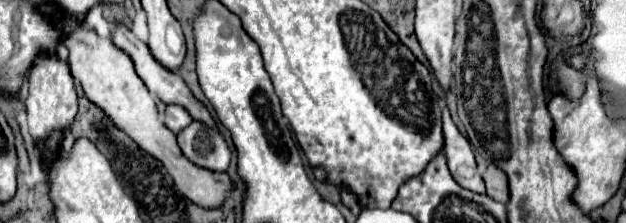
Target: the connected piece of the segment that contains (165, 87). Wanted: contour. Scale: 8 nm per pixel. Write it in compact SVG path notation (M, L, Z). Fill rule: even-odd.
M119 25L117 31L113 33L113 41L115 41L115 45L117 45L121 51L125 51L125 53L133 59L133 65L135 65L137 75L143 79L143 83L147 85L147 89L149 89L151 93L155 93L163 103L177 103L177 105L183 105L183 107L189 111L189 115L191 115L193 119L201 119L201 121L205 121L207 125L213 125L213 127L215 127L215 123L213 123L213 119L211 119L207 107L205 107L203 103L199 103L199 101L193 97L193 93L187 89L187 85L181 81L181 77L179 77L177 73L171 73L167 67L163 67L163 65L151 55L147 43L139 41L139 39L137 39L127 27L123 27L123 25Z

